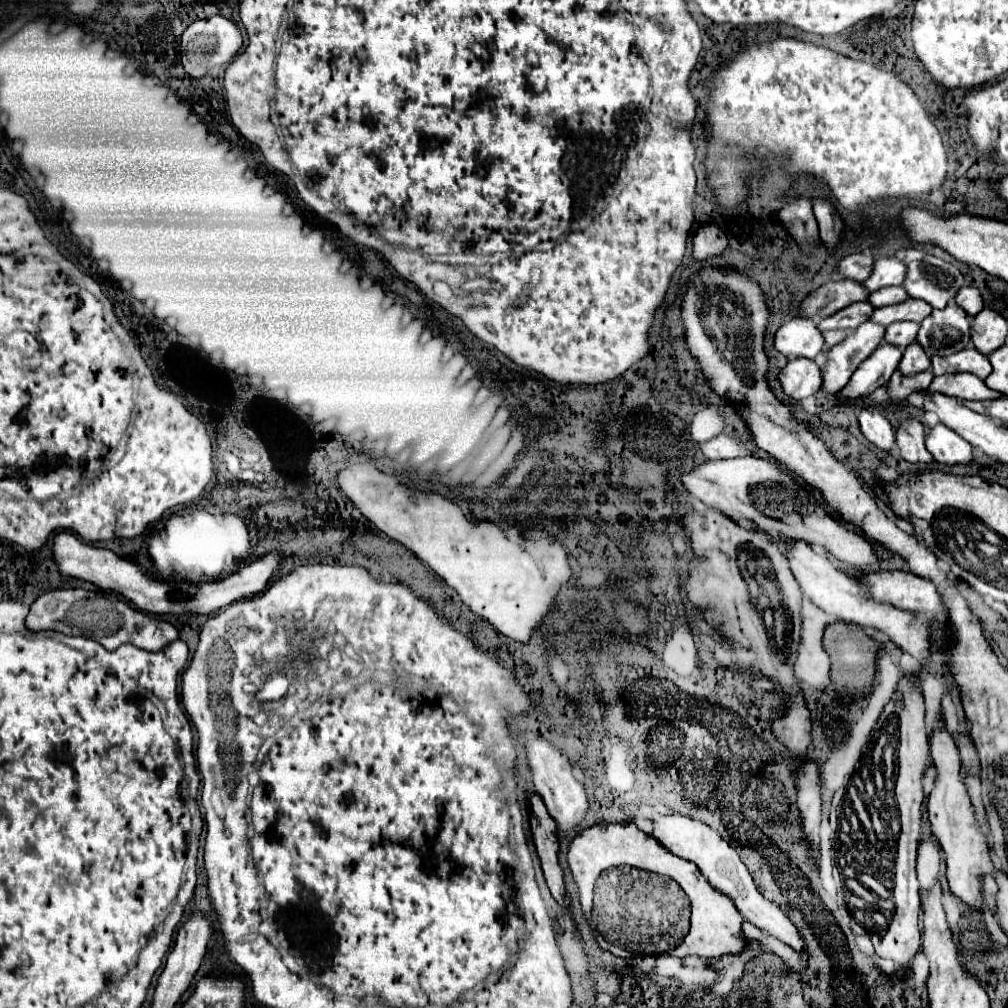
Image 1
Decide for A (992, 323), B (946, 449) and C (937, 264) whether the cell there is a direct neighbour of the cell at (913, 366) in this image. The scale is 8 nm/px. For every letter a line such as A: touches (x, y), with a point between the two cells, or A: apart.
A: apart
B: apart
C: apart

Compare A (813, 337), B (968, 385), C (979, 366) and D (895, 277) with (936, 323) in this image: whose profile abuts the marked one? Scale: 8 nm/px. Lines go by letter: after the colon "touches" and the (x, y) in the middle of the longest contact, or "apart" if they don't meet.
A: apart
B: apart
C: touches (950, 354)
D: apart

